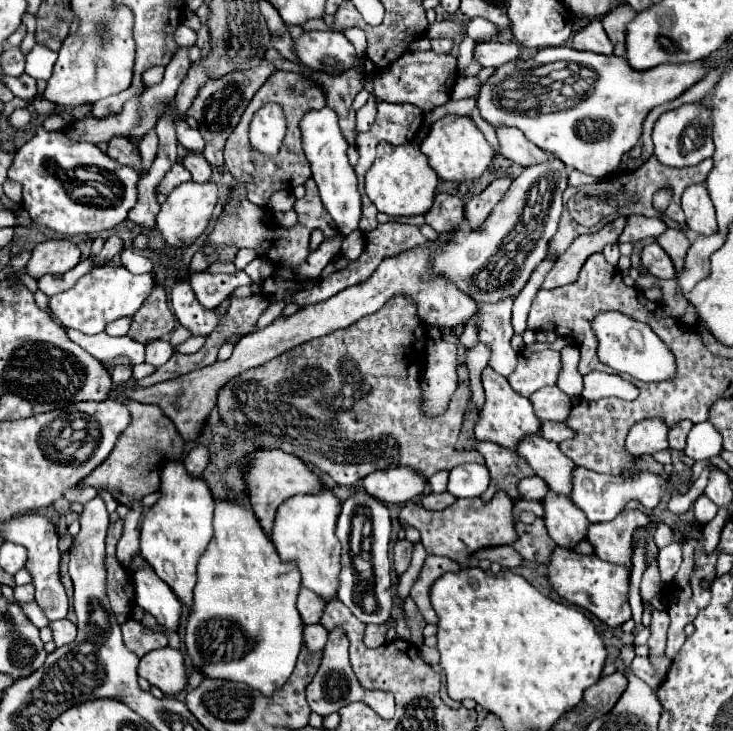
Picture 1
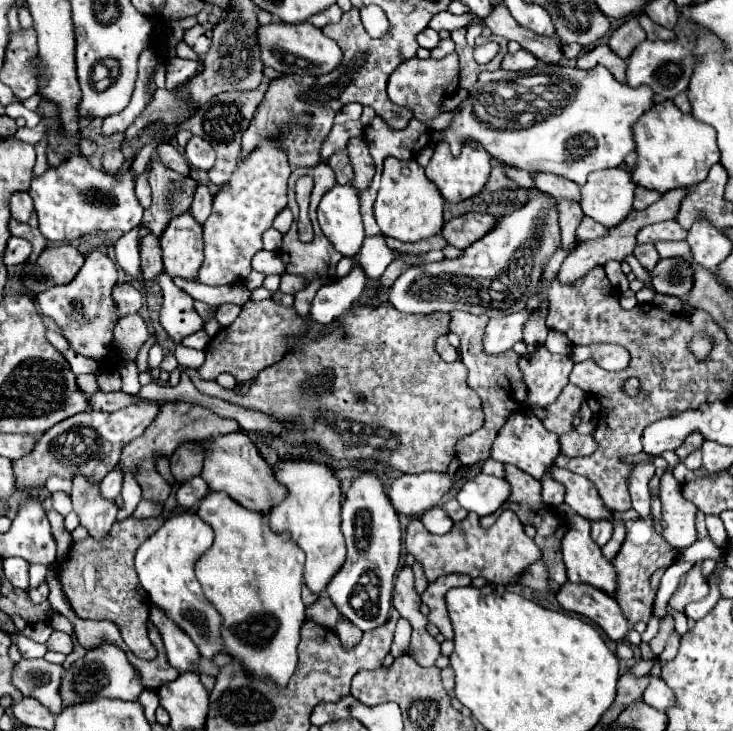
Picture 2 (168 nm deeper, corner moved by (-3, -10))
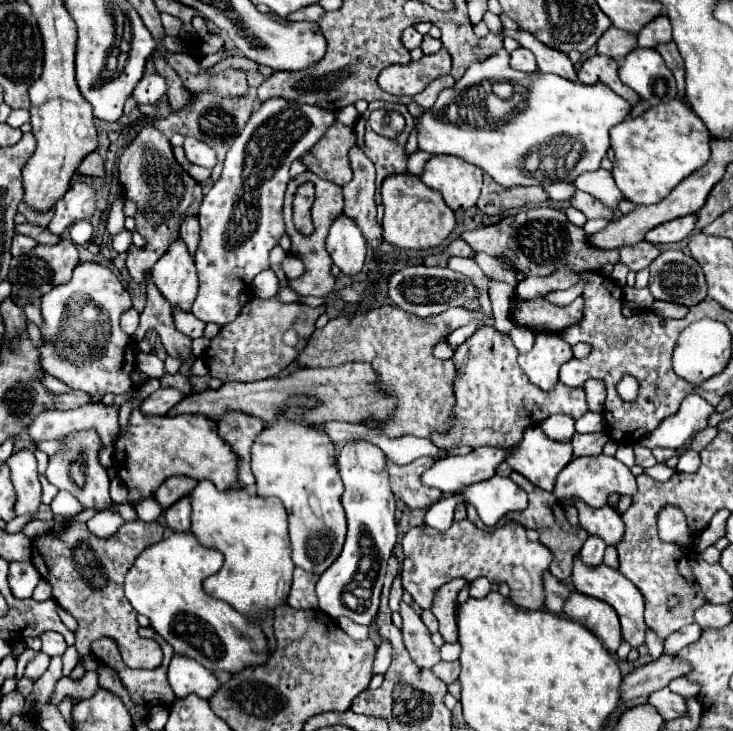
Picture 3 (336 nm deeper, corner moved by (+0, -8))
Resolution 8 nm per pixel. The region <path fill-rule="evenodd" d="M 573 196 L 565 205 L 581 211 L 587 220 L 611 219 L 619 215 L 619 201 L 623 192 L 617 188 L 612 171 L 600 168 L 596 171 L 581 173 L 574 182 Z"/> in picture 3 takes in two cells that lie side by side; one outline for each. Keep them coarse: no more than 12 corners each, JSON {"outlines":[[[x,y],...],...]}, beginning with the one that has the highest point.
{"outlines":[[[612,171],[581,173],[574,187],[618,216],[623,192]],[[580,189],[565,205],[575,207],[587,220],[615,217],[611,209]]]}

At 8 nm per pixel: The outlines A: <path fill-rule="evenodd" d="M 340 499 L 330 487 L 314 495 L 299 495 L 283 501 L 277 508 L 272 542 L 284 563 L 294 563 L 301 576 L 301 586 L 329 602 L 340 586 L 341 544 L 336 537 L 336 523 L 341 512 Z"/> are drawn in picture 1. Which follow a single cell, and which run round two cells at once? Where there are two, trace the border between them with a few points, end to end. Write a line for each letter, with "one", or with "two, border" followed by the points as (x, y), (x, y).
A: one

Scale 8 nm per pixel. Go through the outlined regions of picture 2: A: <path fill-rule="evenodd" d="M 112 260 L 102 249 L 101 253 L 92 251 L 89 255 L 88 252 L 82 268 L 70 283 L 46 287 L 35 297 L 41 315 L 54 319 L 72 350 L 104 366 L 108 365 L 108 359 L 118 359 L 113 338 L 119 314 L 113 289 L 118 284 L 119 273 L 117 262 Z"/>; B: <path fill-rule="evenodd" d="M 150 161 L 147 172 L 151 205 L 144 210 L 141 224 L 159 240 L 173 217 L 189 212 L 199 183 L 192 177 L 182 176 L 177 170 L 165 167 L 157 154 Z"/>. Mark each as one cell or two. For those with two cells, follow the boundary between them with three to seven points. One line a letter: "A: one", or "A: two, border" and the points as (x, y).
A: one
B: one

